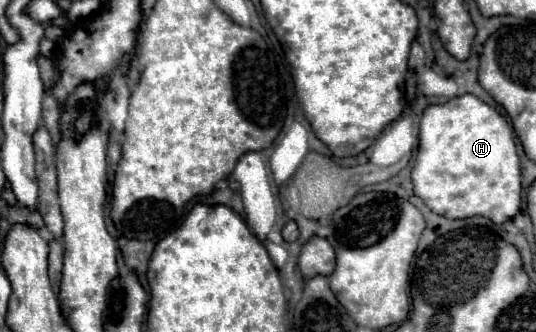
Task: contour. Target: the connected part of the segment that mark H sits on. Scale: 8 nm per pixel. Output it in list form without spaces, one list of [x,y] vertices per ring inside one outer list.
[[[462,94],[458,98],[448,100],[446,104],[430,104],[424,108],[422,112],[422,120],[420,120],[420,146],[418,146],[418,156],[416,156],[416,164],[412,168],[412,182],[414,182],[414,194],[418,198],[424,200],[424,204],[446,218],[466,218],[466,216],[486,216],[496,224],[502,224],[504,220],[510,220],[516,216],[516,212],[520,210],[520,160],[516,154],[516,144],[514,144],[514,128],[508,122],[506,116],[500,114],[500,110],[496,110],[494,106],[488,106],[486,102],[482,102],[480,98],[476,98],[474,94]]]

